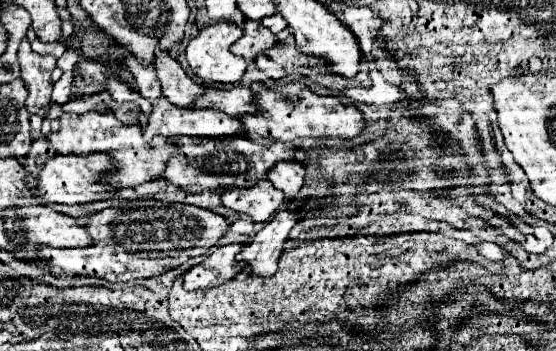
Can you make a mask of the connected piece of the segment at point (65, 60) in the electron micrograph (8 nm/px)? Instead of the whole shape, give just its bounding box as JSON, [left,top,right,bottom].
[57,48,79,72]

